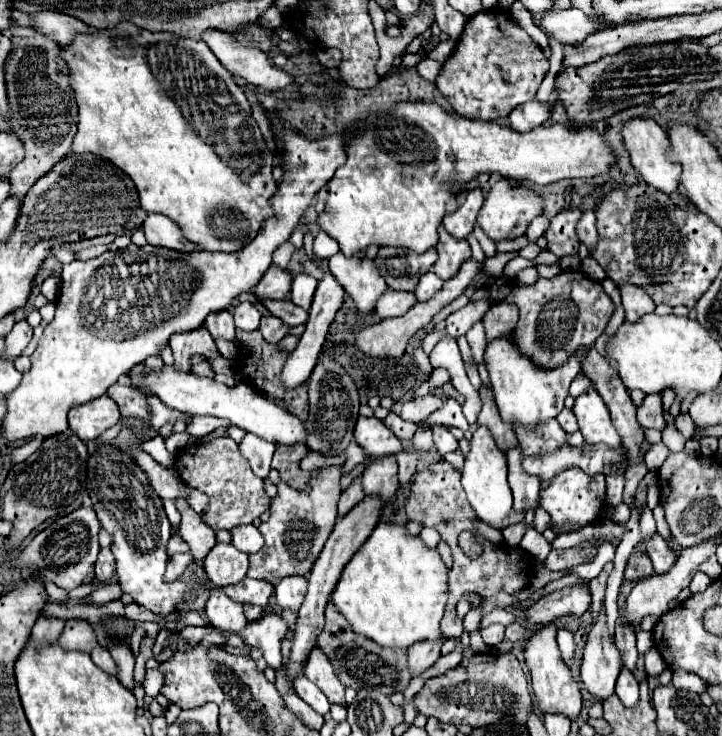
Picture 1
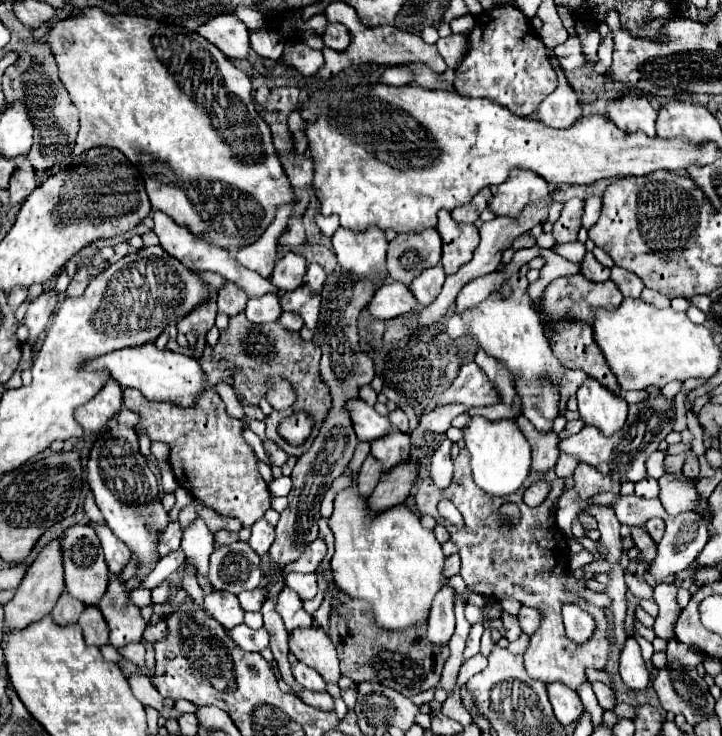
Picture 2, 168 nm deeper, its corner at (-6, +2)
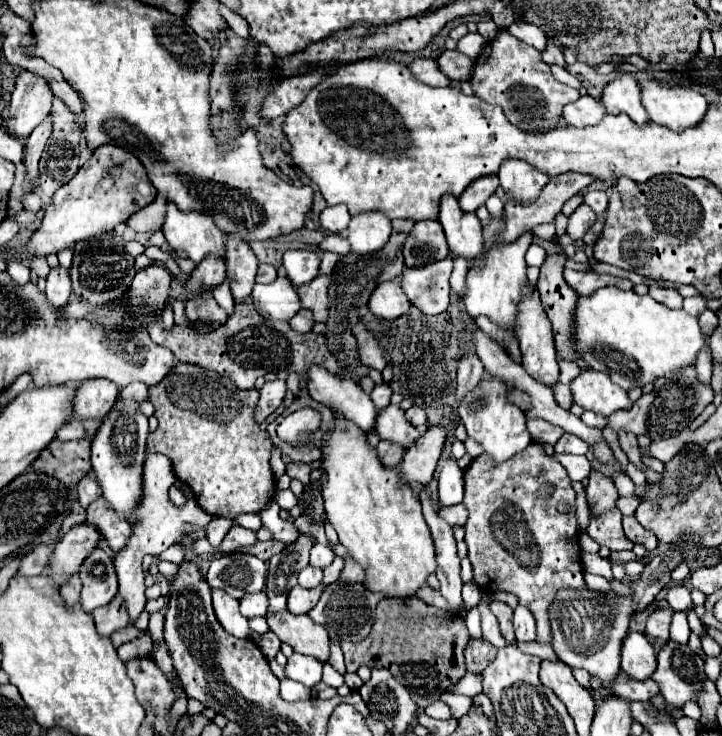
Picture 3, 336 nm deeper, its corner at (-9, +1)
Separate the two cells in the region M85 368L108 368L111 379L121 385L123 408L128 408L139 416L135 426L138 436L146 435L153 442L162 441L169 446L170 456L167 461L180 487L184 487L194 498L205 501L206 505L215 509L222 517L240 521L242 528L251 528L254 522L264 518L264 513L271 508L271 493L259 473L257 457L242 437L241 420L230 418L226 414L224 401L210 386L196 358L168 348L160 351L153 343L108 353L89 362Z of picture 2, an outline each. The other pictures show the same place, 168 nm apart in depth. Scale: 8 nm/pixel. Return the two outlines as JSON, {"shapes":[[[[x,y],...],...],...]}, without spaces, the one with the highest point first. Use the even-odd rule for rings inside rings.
{"shapes":[[[[154,343],[108,353],[89,362],[85,368],[89,370],[108,368],[111,379],[116,380],[121,388],[137,389],[146,399],[165,402],[183,409],[199,404],[200,398],[212,387],[196,358],[170,351],[168,348],[160,351]]],[[[131,387],[122,388],[122,395],[123,408],[128,408],[139,416],[135,426],[138,436],[146,435],[153,442],[162,441],[169,446],[170,456],[167,461],[180,487],[184,487],[194,498],[205,501],[206,505],[215,509],[222,517],[240,521],[242,528],[251,528],[254,522],[264,518],[264,513],[271,508],[269,486],[259,473],[257,457],[242,437],[241,420],[230,418],[226,414],[224,401],[213,387],[207,389],[199,404],[189,409],[146,399],[140,391]]]]}

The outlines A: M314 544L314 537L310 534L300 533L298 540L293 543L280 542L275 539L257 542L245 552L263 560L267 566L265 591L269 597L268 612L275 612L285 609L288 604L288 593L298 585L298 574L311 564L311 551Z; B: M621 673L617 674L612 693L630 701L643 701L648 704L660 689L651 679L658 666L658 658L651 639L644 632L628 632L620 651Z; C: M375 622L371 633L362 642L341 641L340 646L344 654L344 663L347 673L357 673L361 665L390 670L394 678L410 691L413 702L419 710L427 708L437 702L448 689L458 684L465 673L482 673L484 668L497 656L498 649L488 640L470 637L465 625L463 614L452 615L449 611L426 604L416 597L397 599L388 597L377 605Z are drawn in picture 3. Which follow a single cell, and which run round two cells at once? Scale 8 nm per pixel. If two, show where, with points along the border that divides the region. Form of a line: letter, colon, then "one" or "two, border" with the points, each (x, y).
A: two, border (288, 543), (284, 549), (276, 553), (267, 563)
B: two, border (621, 672), (634, 679), (650, 678)
C: two, border (470, 637), (463, 651), (465, 668), (468, 671)

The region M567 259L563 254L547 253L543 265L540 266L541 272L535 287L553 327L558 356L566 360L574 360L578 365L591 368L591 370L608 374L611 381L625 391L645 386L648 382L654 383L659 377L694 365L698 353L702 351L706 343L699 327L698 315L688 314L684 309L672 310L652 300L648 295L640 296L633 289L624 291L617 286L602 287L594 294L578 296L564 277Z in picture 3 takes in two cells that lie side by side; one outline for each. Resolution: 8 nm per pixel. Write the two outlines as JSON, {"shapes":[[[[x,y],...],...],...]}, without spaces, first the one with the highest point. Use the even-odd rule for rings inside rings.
{"shapes":[[[[548,254],[544,259],[543,265],[540,266],[541,272],[537,281],[536,290],[540,294],[540,300],[549,321],[553,327],[555,349],[557,355],[566,360],[574,360],[578,365],[583,366],[579,359],[578,352],[575,351],[575,342],[572,334],[572,319],[575,314],[575,305],[578,301],[578,294],[567,284],[564,277],[565,258],[563,254]]],[[[617,286],[602,287],[594,294],[578,296],[572,319],[572,334],[575,351],[583,366],[608,374],[611,381],[625,391],[645,386],[648,382],[654,383],[659,377],[694,365],[706,343],[699,327],[698,315],[688,314],[684,309],[672,310],[648,295],[640,296],[633,289],[624,291]]]]}

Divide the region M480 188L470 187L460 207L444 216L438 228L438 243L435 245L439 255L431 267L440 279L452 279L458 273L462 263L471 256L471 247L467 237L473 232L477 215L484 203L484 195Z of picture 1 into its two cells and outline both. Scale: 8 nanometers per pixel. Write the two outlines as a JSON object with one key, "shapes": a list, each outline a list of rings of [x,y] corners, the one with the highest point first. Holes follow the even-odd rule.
{"shapes":[[[[470,187],[460,207],[444,216],[443,227],[456,239],[466,239],[473,232],[477,215],[484,203],[484,195],[480,188]]],[[[443,224],[438,228],[438,243],[435,245],[439,255],[436,263],[431,267],[440,279],[452,279],[458,273],[462,263],[471,256],[471,247],[467,239],[456,239],[446,231]]]]}

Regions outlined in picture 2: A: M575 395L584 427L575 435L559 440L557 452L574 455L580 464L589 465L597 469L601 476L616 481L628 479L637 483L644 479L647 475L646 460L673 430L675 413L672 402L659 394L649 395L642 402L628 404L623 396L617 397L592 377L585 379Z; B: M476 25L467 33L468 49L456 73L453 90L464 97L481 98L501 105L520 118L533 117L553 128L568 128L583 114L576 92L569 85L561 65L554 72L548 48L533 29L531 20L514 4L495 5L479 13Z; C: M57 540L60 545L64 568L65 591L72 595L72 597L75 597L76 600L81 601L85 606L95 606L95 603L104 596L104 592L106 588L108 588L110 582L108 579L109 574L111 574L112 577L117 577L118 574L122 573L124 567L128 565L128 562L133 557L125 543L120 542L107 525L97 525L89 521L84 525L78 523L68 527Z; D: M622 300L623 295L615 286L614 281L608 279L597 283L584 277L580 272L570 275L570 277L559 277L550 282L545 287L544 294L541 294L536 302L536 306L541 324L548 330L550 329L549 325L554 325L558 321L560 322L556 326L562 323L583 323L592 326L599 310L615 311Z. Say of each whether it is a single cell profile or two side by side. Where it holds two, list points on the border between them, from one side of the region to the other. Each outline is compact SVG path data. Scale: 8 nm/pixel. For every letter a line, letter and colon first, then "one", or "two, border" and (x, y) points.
A: two, border (629, 404), (625, 421), (610, 436), (604, 435), (596, 427), (589, 424), (584, 426)
B: two, border (555, 72), (555, 88), (536, 106), (531, 114), (532, 116)
C: two, border (91, 522), (100, 541), (104, 562), (109, 573)
D: one

